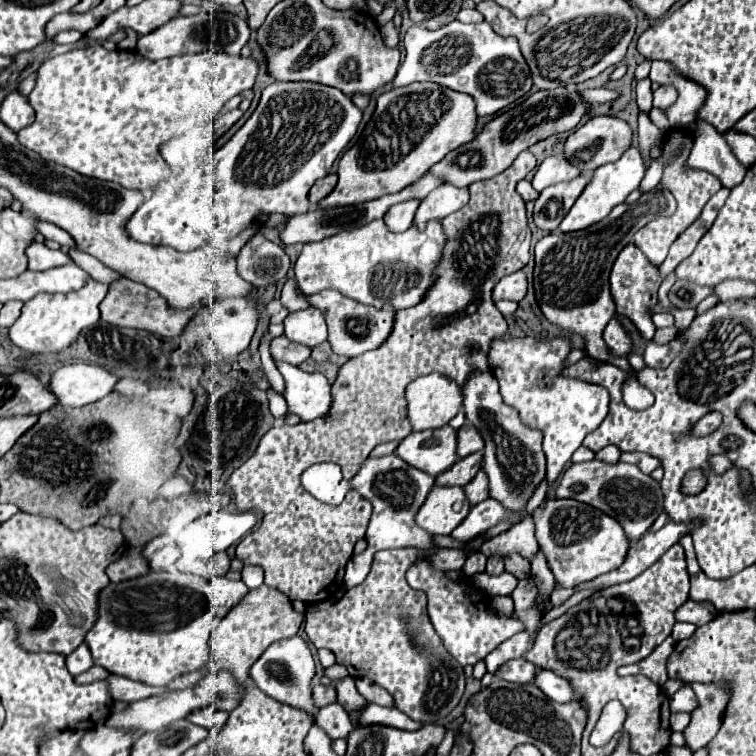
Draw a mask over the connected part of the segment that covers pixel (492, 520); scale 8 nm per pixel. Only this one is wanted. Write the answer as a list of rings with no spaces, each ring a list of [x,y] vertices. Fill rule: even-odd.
[[[488,498],[482,504],[476,504],[466,516],[466,520],[450,536],[462,542],[470,542],[472,538],[476,538],[478,534],[484,534],[488,528],[492,528],[494,524],[506,518],[510,518],[510,512],[506,512],[502,504]]]

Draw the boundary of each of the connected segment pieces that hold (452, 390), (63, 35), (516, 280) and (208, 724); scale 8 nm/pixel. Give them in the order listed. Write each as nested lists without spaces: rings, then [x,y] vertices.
[[[428,374],[414,380],[408,390],[408,418],[414,430],[446,426],[462,408],[462,386],[442,374]]]
[[[62,30],[62,32],[58,32],[56,36],[52,36],[52,42],[54,42],[54,44],[74,44],[74,42],[78,42],[82,36],[84,36],[84,34],[78,32],[78,30]]]
[[[520,270],[520,272],[514,272],[510,276],[504,276],[496,286],[494,286],[494,300],[514,300],[514,302],[520,302],[524,296],[526,296],[526,290],[528,290],[528,282],[526,282],[526,274]]]
[[[204,708],[204,710],[198,710],[198,712],[192,712],[188,716],[190,722],[198,724],[198,726],[204,726],[208,730],[220,730],[224,726],[224,722],[228,719],[226,712],[216,712],[214,708]]]

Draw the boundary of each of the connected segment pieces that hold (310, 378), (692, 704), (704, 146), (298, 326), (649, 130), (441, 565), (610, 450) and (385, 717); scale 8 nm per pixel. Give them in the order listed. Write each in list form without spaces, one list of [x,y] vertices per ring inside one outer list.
[[[276,362],[276,368],[286,380],[284,398],[290,414],[298,414],[302,420],[316,420],[328,414],[332,406],[330,382],[320,372],[304,372],[286,362]]]
[[[688,684],[682,686],[670,698],[670,708],[672,708],[672,712],[692,712],[694,708],[698,708],[698,700],[696,700],[696,696]]]
[[[702,124],[698,128],[686,166],[694,166],[717,176],[722,186],[728,189],[738,186],[746,174],[746,166],[738,162],[724,136],[714,132],[710,124]]]
[[[314,306],[288,314],[284,320],[284,326],[286,326],[284,334],[288,340],[306,344],[310,348],[316,348],[328,336],[324,312]]]
[[[640,114],[640,118],[638,118],[638,138],[636,140],[642,146],[644,158],[650,156],[650,146],[654,146],[662,140],[662,131],[650,122],[650,118],[646,114]]]
[[[440,548],[432,556],[432,564],[438,570],[462,570],[466,560],[466,554],[462,550],[450,550],[450,548]]]
[[[606,446],[606,448],[602,448],[600,452],[596,452],[596,458],[602,460],[602,462],[618,462],[620,452],[618,452],[618,448],[614,448],[614,446]]]
[[[370,704],[358,718],[354,718],[358,726],[390,726],[398,730],[418,730],[422,724],[414,724],[406,714],[398,712],[394,706],[378,706]]]

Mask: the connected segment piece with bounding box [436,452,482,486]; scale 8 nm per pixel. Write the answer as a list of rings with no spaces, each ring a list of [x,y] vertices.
[[[474,452],[470,456],[460,458],[450,470],[442,472],[436,478],[438,486],[466,486],[482,468],[482,452]]]

